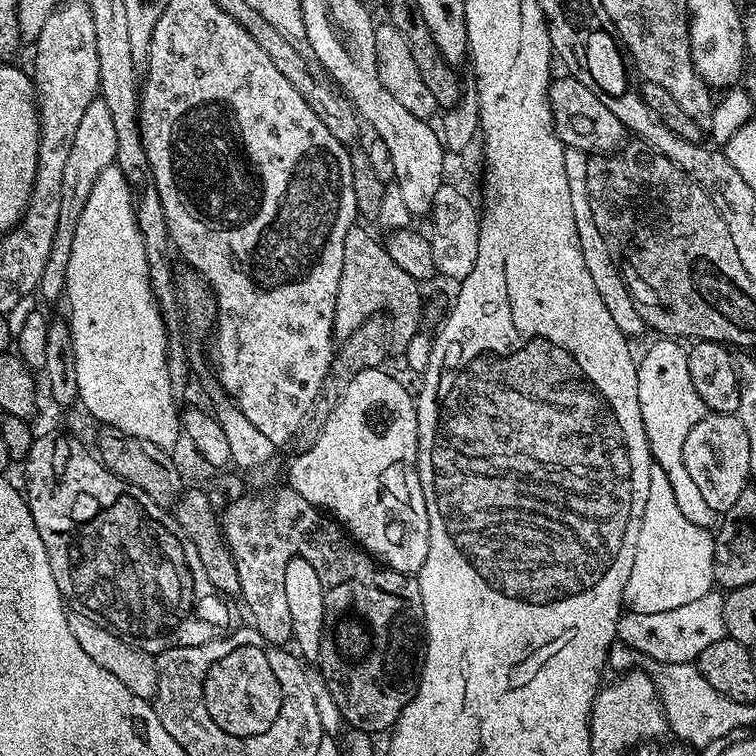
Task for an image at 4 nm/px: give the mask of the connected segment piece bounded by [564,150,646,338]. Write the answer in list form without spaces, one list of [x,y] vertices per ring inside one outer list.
[[[576,150],[565,151],[566,182],[570,182],[570,206],[574,206],[574,222],[580,239],[582,258],[586,258],[586,270],[590,270],[590,278],[594,278],[594,286],[598,294],[602,294],[602,302],[606,302],[606,310],[610,310],[610,318],[623,330],[628,338],[634,338],[640,331],[645,331],[646,325],[640,316],[640,308],[634,303],[632,294],[624,282],[620,269],[608,253],[606,242],[602,242],[602,234],[598,234],[598,226],[594,226],[594,218],[590,214],[590,198],[586,190],[585,159]]]

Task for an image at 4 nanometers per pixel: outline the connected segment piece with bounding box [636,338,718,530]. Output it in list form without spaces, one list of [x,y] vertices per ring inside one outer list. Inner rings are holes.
[[[660,338],[657,341],[657,344],[652,344],[645,350],[644,357],[639,357],[636,365],[638,402],[642,410],[648,449],[652,451],[654,463],[665,470],[683,517],[700,528],[712,530],[717,527],[718,514],[707,504],[706,498],[702,498],[698,485],[694,478],[690,478],[682,462],[682,446],[686,442],[686,434],[690,434],[690,430],[694,430],[694,426],[702,422],[706,409],[702,398],[698,398],[698,390],[694,390],[694,382],[690,382],[685,345],[680,345],[683,343],[672,338]]]

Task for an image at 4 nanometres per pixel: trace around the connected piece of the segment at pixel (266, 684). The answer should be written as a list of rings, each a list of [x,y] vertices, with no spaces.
[[[256,638],[254,644],[240,644],[234,646],[230,652],[226,652],[220,658],[214,658],[200,680],[200,698],[206,712],[206,718],[210,718],[212,726],[218,728],[222,734],[238,740],[252,740],[258,738],[262,730],[268,730],[268,724],[272,722],[272,712],[280,710],[284,712],[284,702],[288,698],[282,680],[278,678],[276,670],[272,672],[270,662],[266,658],[262,648],[262,638]]]

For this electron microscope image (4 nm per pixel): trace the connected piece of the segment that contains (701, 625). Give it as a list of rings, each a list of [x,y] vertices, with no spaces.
[[[711,590],[698,600],[666,612],[645,616],[636,610],[627,611],[620,617],[617,639],[658,661],[658,664],[691,663],[700,656],[702,650],[725,639],[724,597],[721,591]]]

